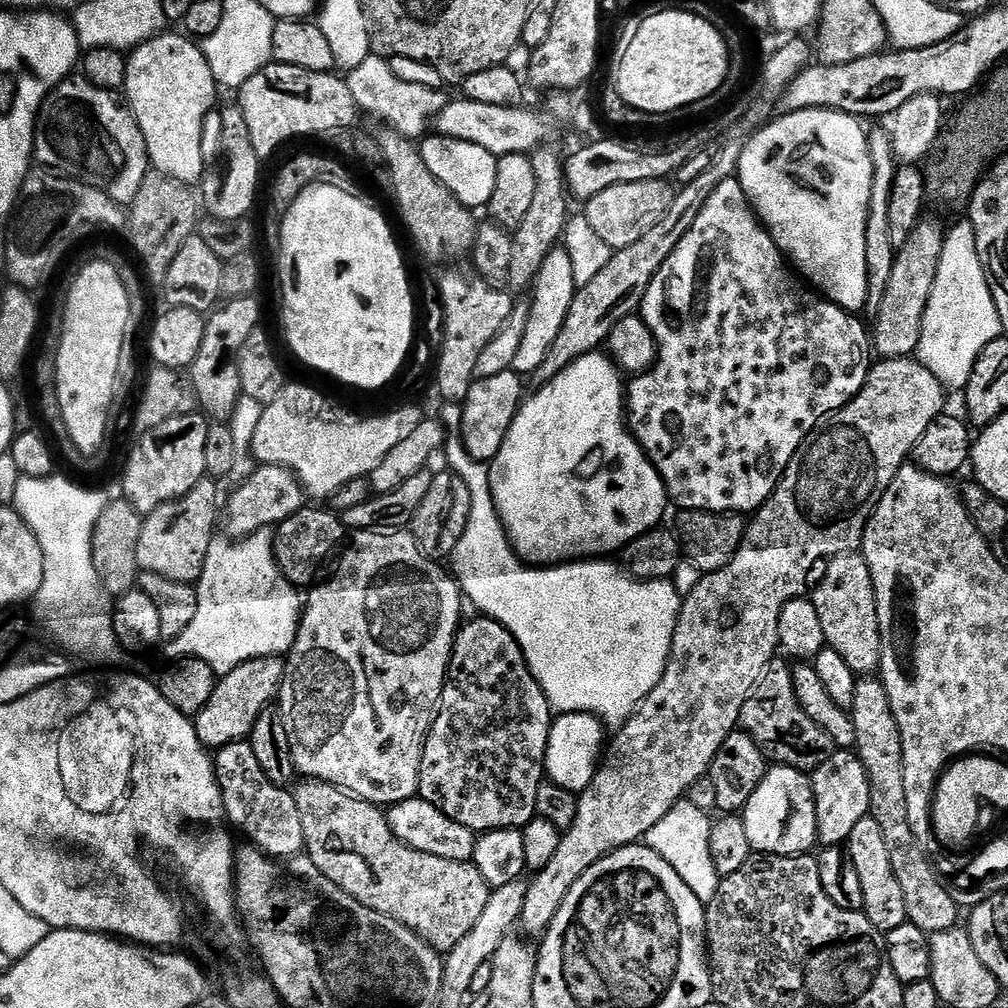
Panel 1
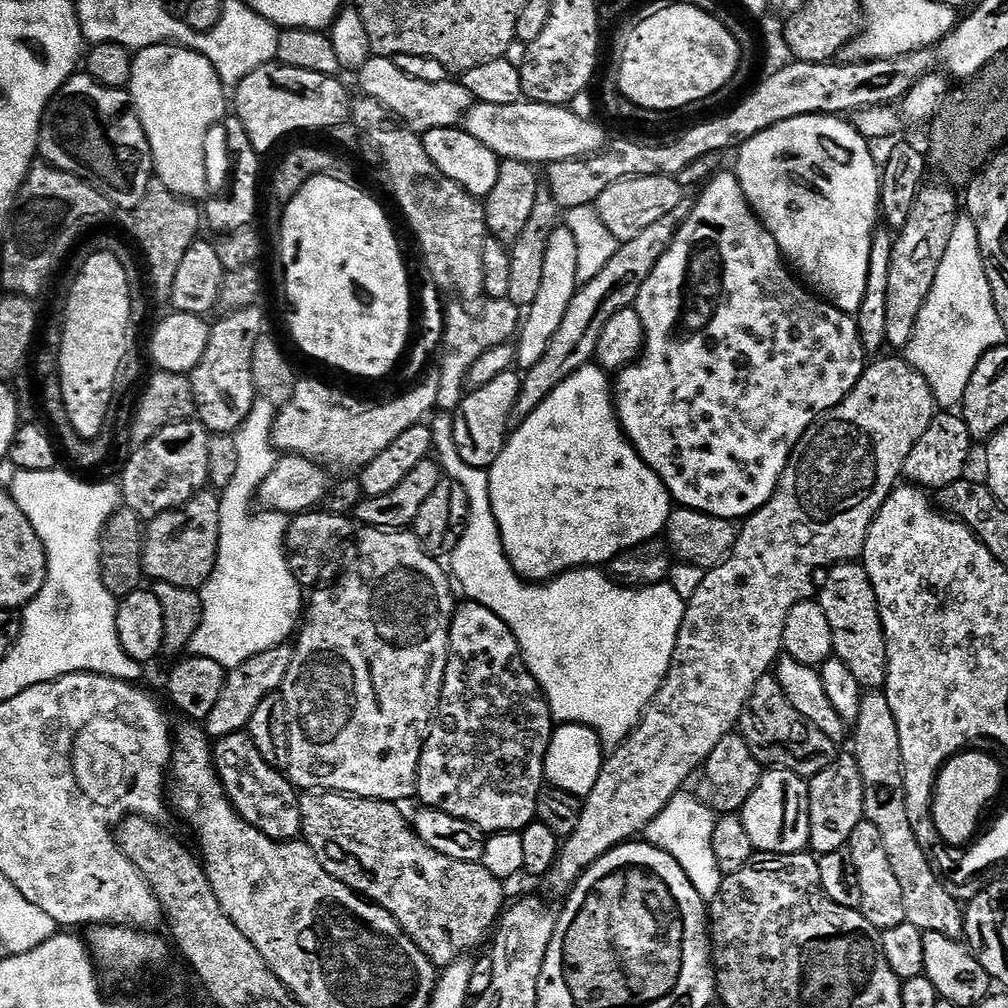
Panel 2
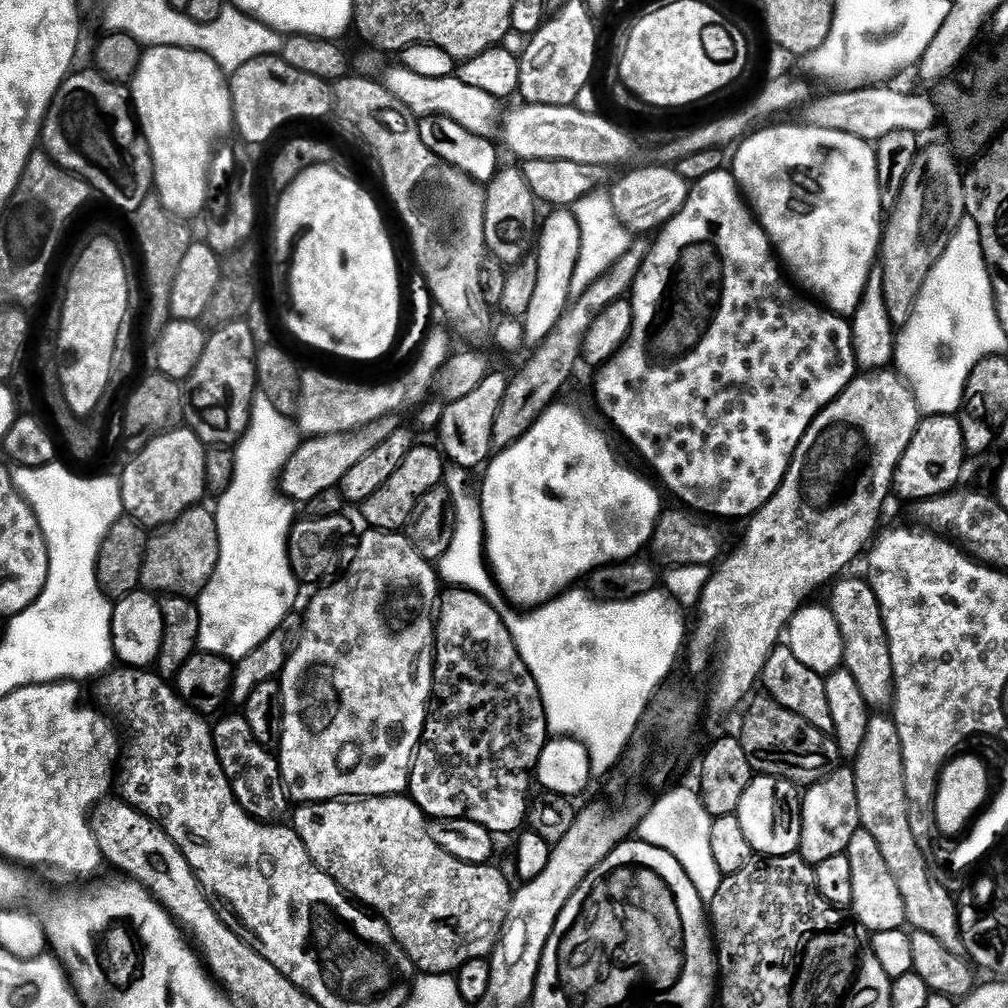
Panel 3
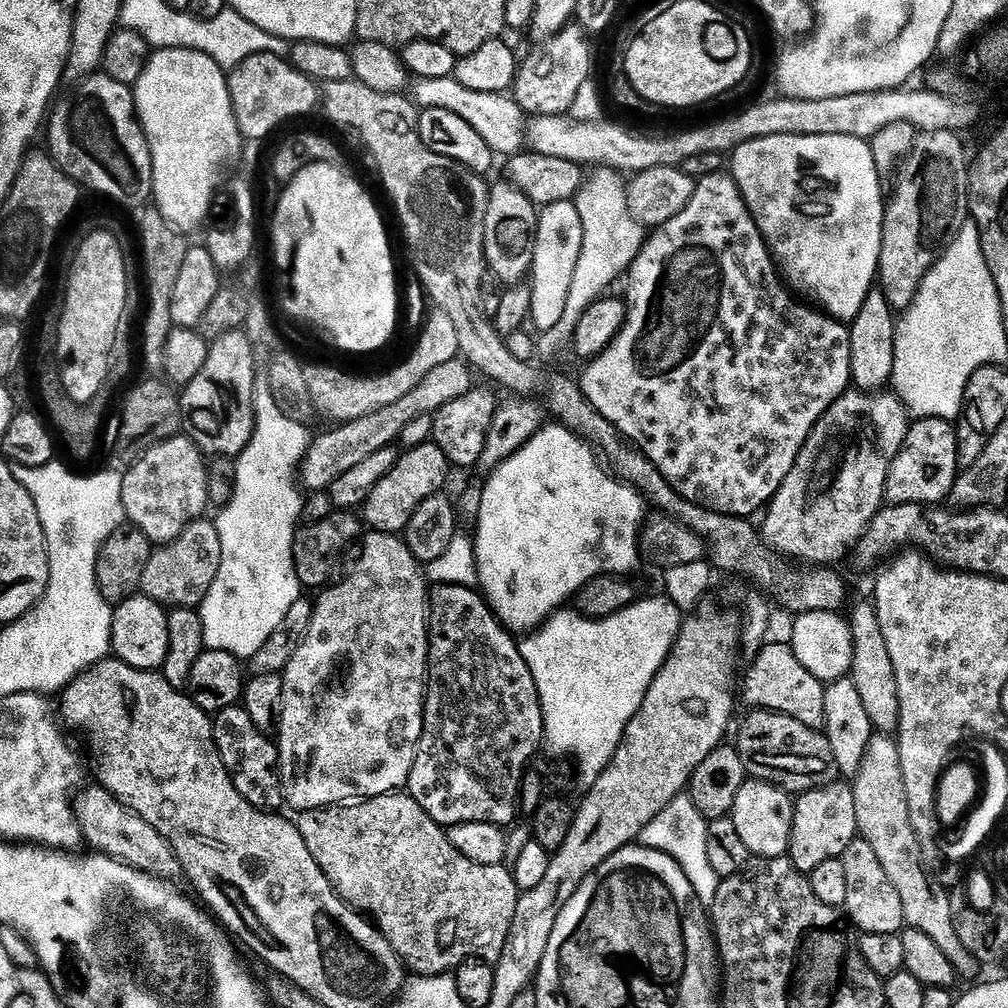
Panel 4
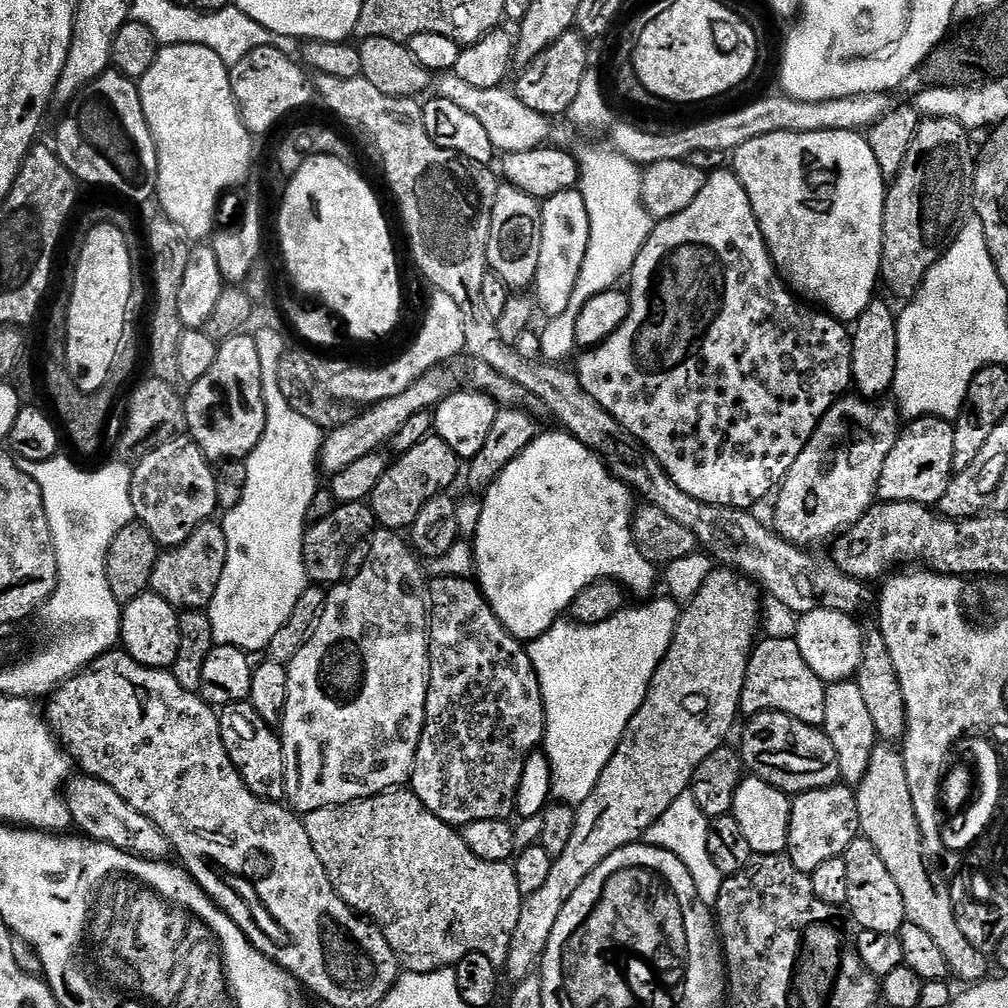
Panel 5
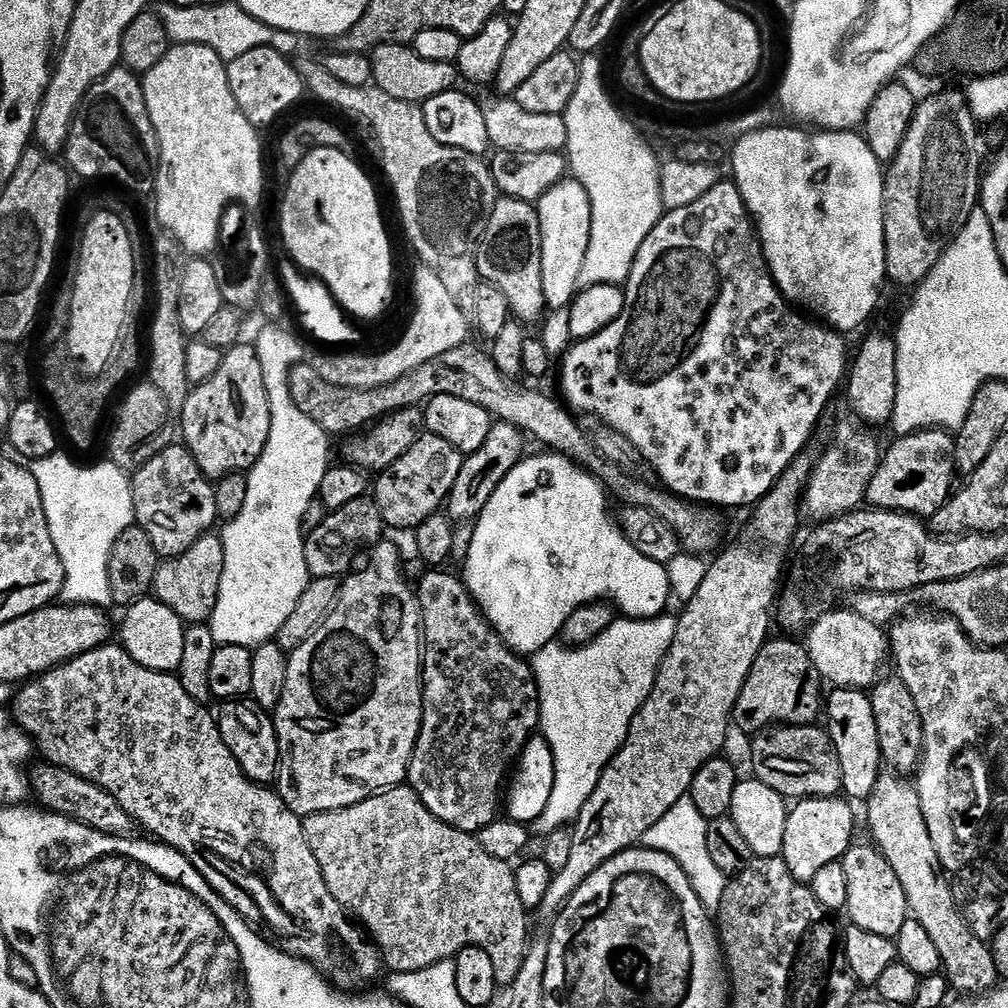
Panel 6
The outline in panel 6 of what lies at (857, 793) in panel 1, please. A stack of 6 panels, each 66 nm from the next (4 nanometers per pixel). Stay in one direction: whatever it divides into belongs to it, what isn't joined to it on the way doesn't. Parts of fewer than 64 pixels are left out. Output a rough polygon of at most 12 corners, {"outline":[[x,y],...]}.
{"outline":[[847,799],[791,805],[782,855],[794,878],[843,861],[856,816]]}

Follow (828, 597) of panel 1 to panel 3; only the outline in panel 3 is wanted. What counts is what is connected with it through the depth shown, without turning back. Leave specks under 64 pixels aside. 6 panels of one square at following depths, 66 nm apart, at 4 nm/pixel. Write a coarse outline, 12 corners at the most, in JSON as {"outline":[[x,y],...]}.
{"outline":[[871,583],[831,585],[843,671],[869,709],[893,703],[890,642]]}

